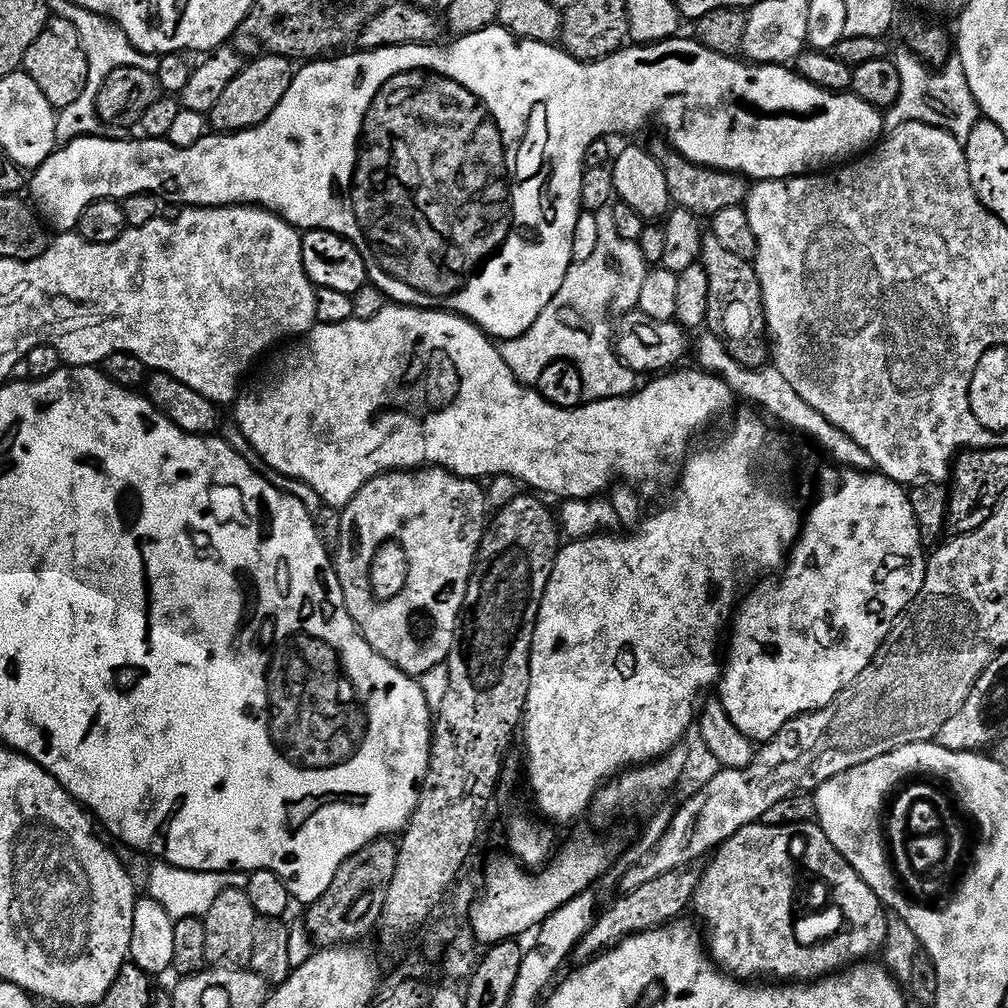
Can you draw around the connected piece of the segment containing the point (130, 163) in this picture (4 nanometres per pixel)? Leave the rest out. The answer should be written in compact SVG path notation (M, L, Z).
M493 26L484 28L481 32L475 32L469 36L462 36L453 39L452 45L449 48L440 48L441 46L425 46L423 44L411 44L410 46L398 46L397 48L376 48L372 52L356 50L353 56L344 56L348 54L340 54L335 58L317 58L311 62L305 63L303 67L295 73L292 85L286 91L285 97L277 105L268 118L256 128L246 129L244 132L232 132L225 134L205 134L203 138L194 146L186 146L179 148L174 146L167 138L160 140L107 140L104 134L82 136L77 140L70 141L68 144L57 147L50 158L46 158L46 162L42 162L42 166L35 169L30 176L30 192L32 188L32 200L35 211L46 221L47 227L56 234L72 234L76 232L76 223L80 220L82 210L86 210L86 206L90 206L96 200L119 200L123 202L128 196L142 195L148 193L151 196L159 198L161 201L169 200L172 204L180 204L184 208L231 208L233 204L242 204L245 206L259 206L265 208L268 212L273 212L293 228L297 230L311 230L314 228L324 228L327 232L333 232L339 236L344 236L355 246L358 254L362 254L362 262L366 262L366 270L368 271L368 279L371 287L376 287L378 291L385 292L389 296L391 303L396 306L405 308L430 308L441 312L451 312L453 316L462 316L465 320L472 321L477 328L483 330L489 337L495 338L497 341L513 340L522 334L526 334L526 330L530 330L530 326L534 326L534 322L538 322L538 314L542 314L542 310L546 310L546 306L550 306L550 302L554 298L554 294L558 294L558 290L562 288L562 282L566 282L566 274L573 266L572 251L574 250L574 226L578 226L578 218L582 211L580 206L580 195L582 194L582 178L584 177L584 159L586 158L586 150L590 150L590 142L602 140L605 138L613 138L612 136L628 136L631 132L640 132L647 124L657 124L662 131L665 132L667 143L675 148L681 156L684 156L690 162L701 164L703 168L714 168L721 172L734 172L749 181L759 182L761 180L787 180L794 176L805 177L809 174L819 173L830 162L842 162L859 158L869 151L885 135L884 117L881 109L870 106L870 102L866 102L862 98L852 95L851 91L847 92L827 92L818 86L814 86L810 82L806 82L801 76L797 76L791 67L781 66L778 64L753 64L745 62L740 58L723 56L714 50L710 50L706 46L702 46L700 41L695 38L673 38L664 40L660 44L641 44L639 46L625 46L620 51L615 52L613 56L607 56L601 60L585 62L576 60L573 56L568 55L563 47L557 46L555 43L543 44L542 42L534 42L533 40L519 40L513 32L508 32L506 29Z

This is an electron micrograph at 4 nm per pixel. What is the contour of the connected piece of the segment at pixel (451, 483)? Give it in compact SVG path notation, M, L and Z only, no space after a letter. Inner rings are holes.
M435 466L381 472L366 482L366 486L362 486L362 490L358 490L358 494L354 494L351 502L340 512L340 548L334 553L334 563L350 618L354 618L357 628L373 650L406 675L424 678L439 664L441 667L457 647L466 590L489 520L485 485L479 479ZM391 544L397 544L404 555L404 577L400 580L400 589L393 596L379 600L376 597L380 588L376 559L380 551Z

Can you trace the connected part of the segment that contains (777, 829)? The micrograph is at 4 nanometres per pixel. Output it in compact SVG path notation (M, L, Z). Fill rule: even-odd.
M763 822L751 824L715 849L704 866L700 872L700 885L692 894L691 907L694 912L696 908L700 915L699 923L706 929L706 944L711 959L727 975L741 982L755 981L760 978L756 976L763 972L768 976L780 976L776 978L784 982L811 982L857 962L867 961L871 952L876 954L881 951L889 913L874 890L862 882L854 866L850 866L850 862L834 850L819 823L782 826L770 826ZM808 912L835 914L836 932L824 937L804 938L800 925L809 920Z

